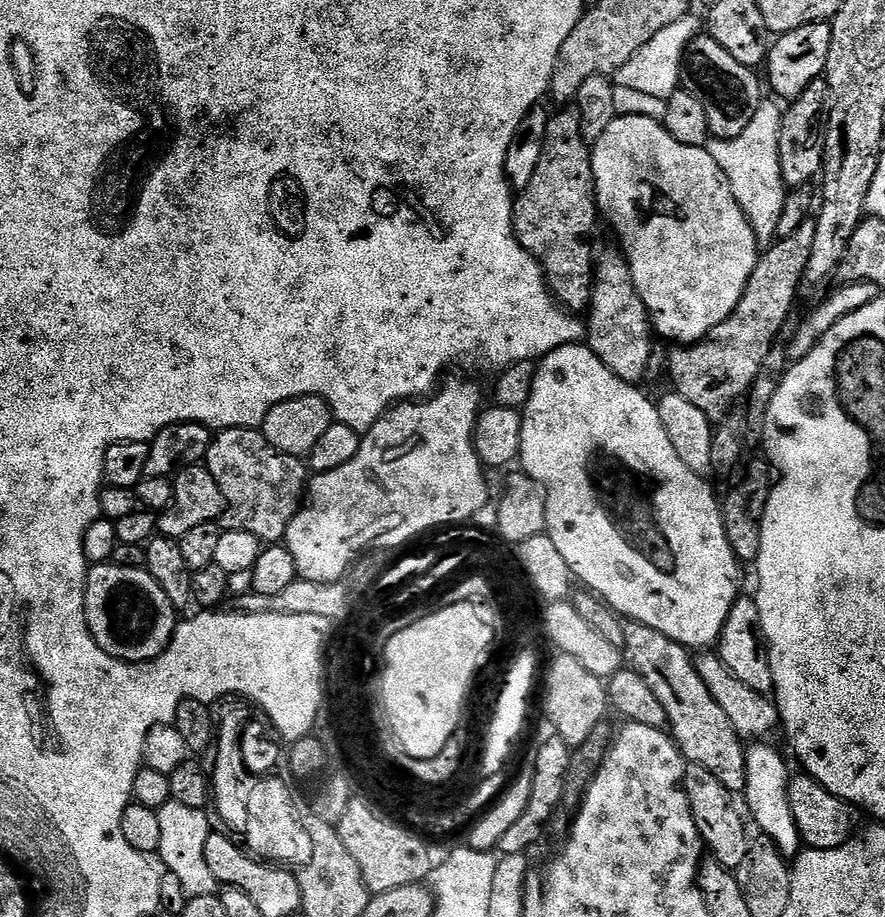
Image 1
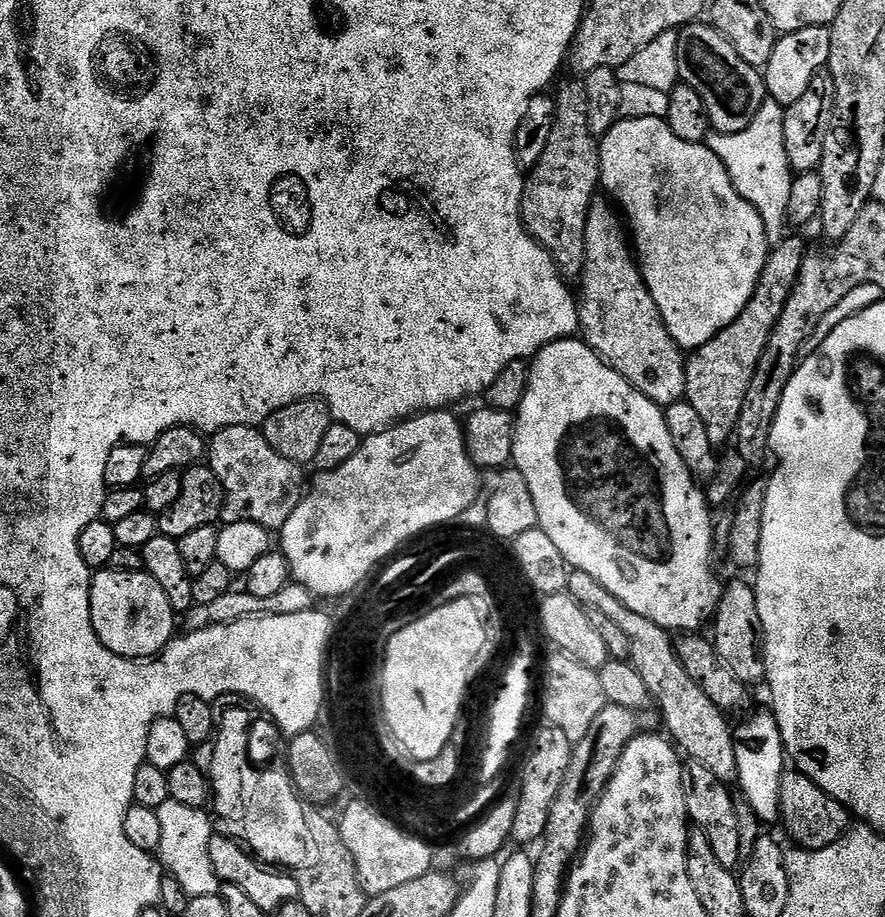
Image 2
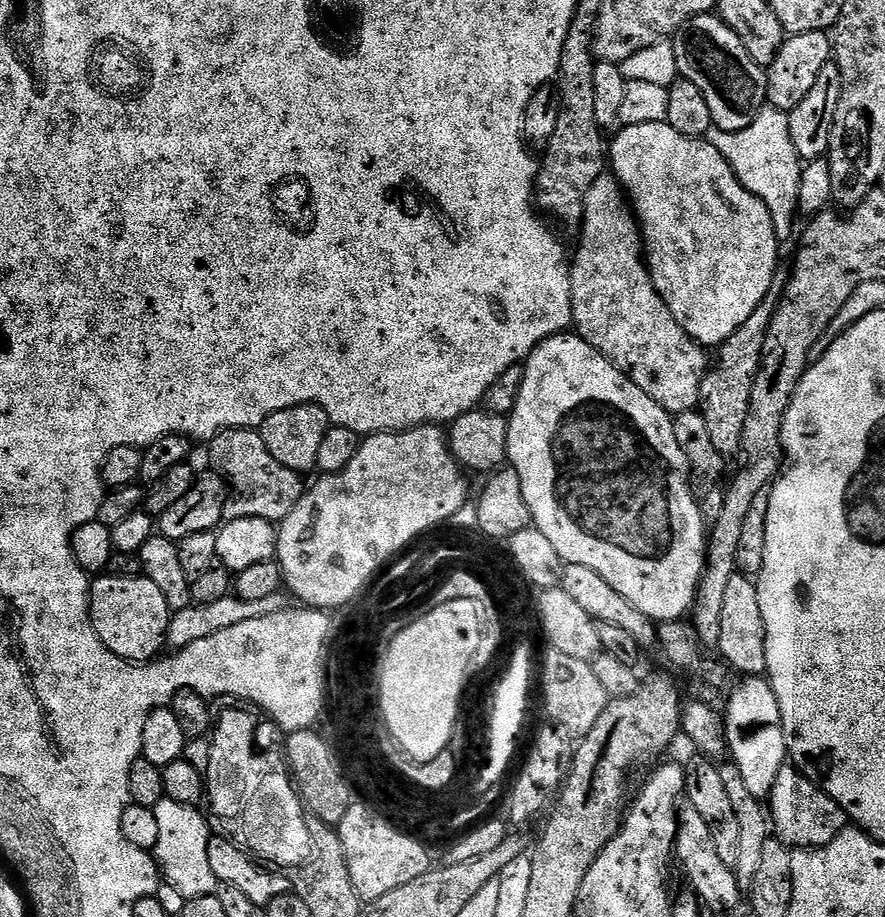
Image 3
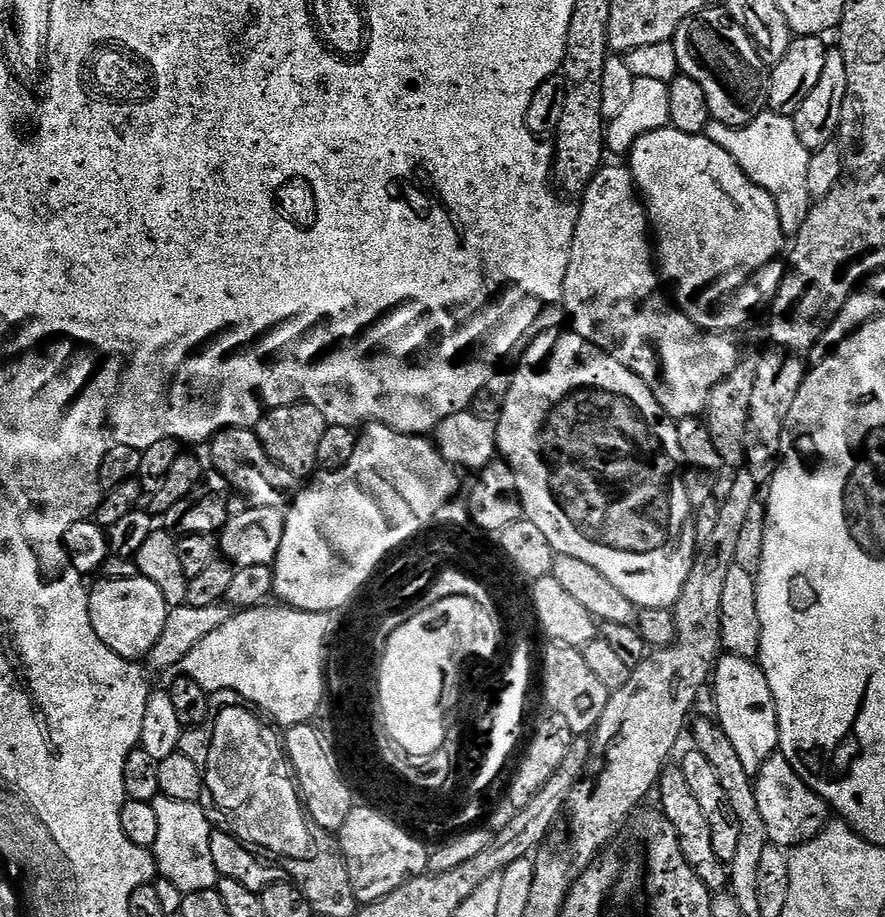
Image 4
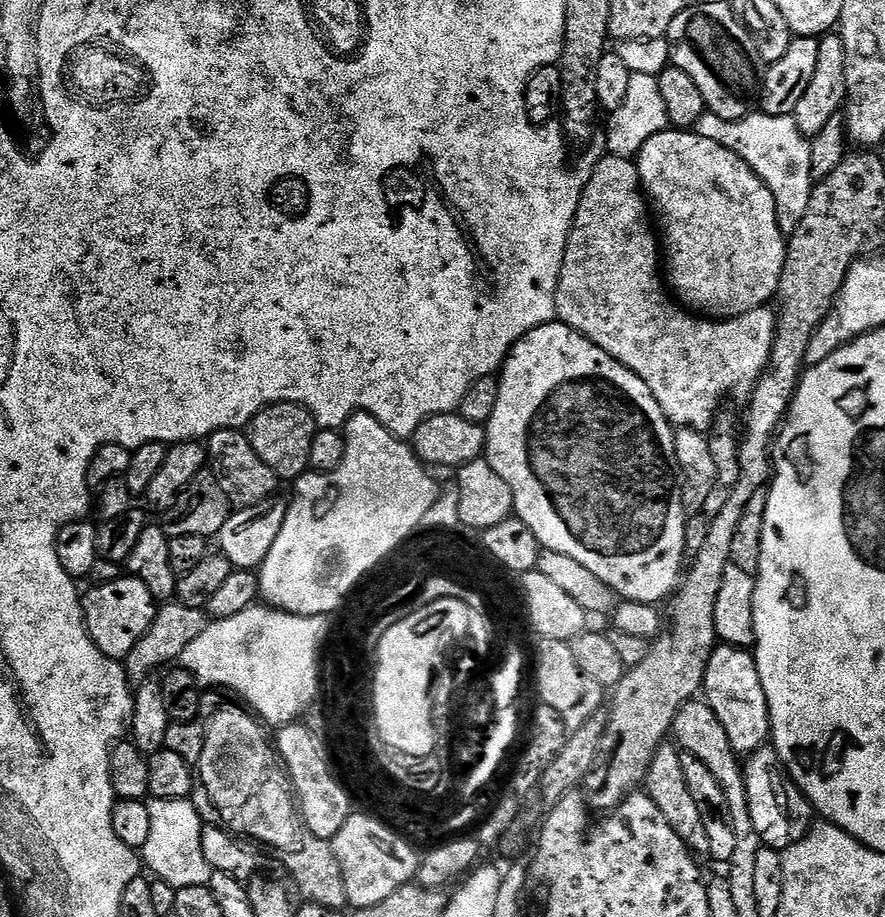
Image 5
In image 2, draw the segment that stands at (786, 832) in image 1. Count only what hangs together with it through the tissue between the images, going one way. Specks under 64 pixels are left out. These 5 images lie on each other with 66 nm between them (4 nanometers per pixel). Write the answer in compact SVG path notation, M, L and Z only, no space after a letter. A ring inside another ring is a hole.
M771 711L756 712L749 720L744 720L734 728L736 745L736 780L740 784L739 795L754 810L756 817L765 825L781 819L780 795L782 794L782 778L786 771L786 753L782 734L775 716Z

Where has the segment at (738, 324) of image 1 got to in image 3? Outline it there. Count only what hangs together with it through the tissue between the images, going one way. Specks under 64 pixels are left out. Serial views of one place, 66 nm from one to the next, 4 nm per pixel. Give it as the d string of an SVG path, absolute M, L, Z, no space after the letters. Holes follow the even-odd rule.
M767 298L761 301L754 314L750 314L750 318L746 318L746 322L719 345L715 353L716 360L714 356L714 363L705 371L700 383L698 412L704 415L704 428L708 431L706 439L714 446L714 450L718 450L718 454L725 458L740 456L742 426L746 424L750 394L762 358L762 346L766 342L768 327L775 312L775 299Z

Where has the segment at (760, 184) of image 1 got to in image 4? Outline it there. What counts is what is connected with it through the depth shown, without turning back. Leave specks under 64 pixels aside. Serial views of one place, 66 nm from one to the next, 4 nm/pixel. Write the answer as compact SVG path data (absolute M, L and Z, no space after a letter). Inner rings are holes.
M764 110L755 120L743 126L733 126L727 122L709 123L706 134L715 144L725 148L740 169L776 199L776 209L781 214L803 214L808 211L810 197L806 174L810 153L798 138L796 121L791 115Z

